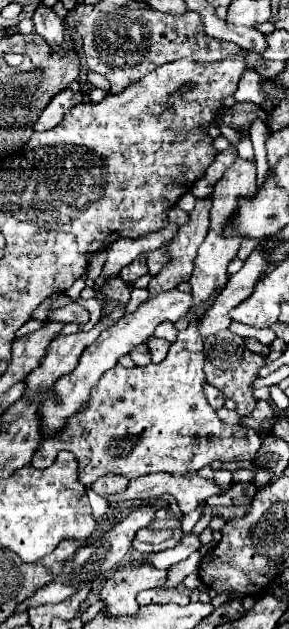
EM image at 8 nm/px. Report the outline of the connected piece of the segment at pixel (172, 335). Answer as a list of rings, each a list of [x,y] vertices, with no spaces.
[[[165,321],[165,323],[161,323],[157,329],[155,329],[155,335],[161,335],[163,339],[167,339],[169,343],[173,343],[175,339],[177,339],[177,329],[175,329],[175,323],[171,323],[171,321]]]

